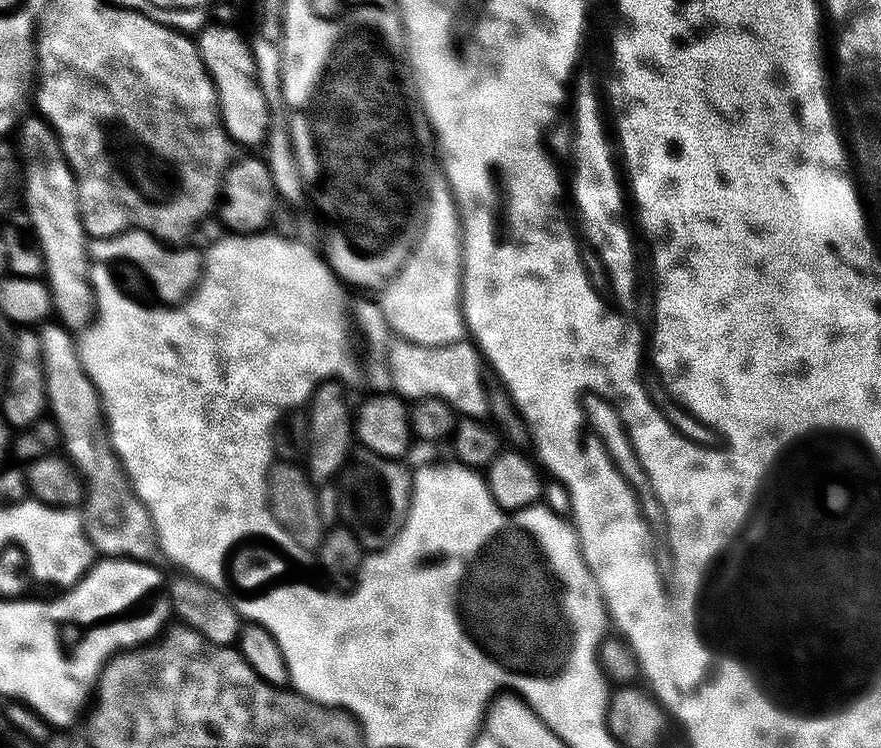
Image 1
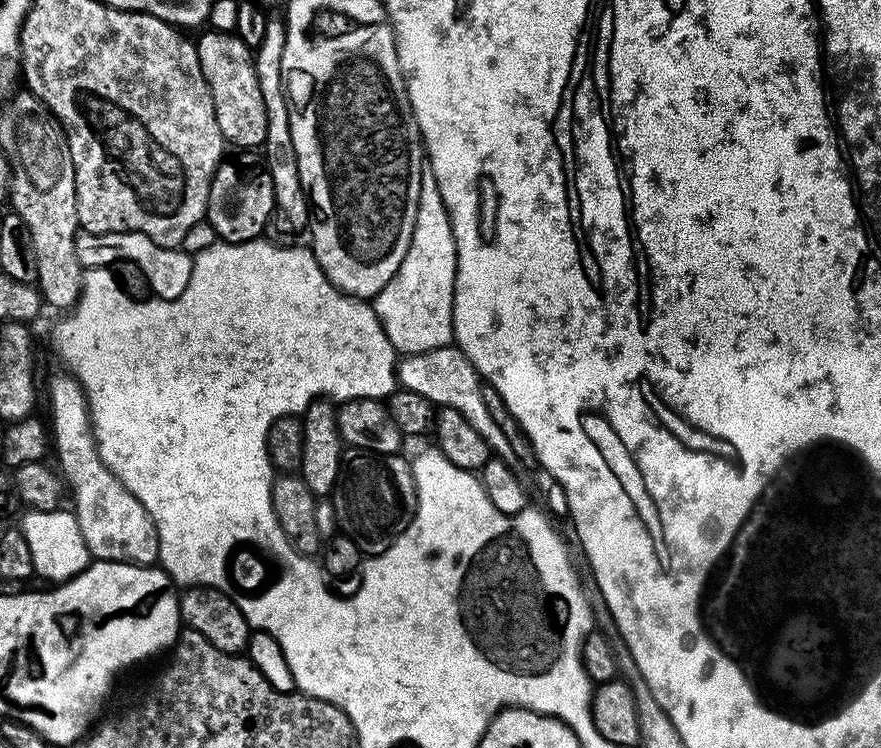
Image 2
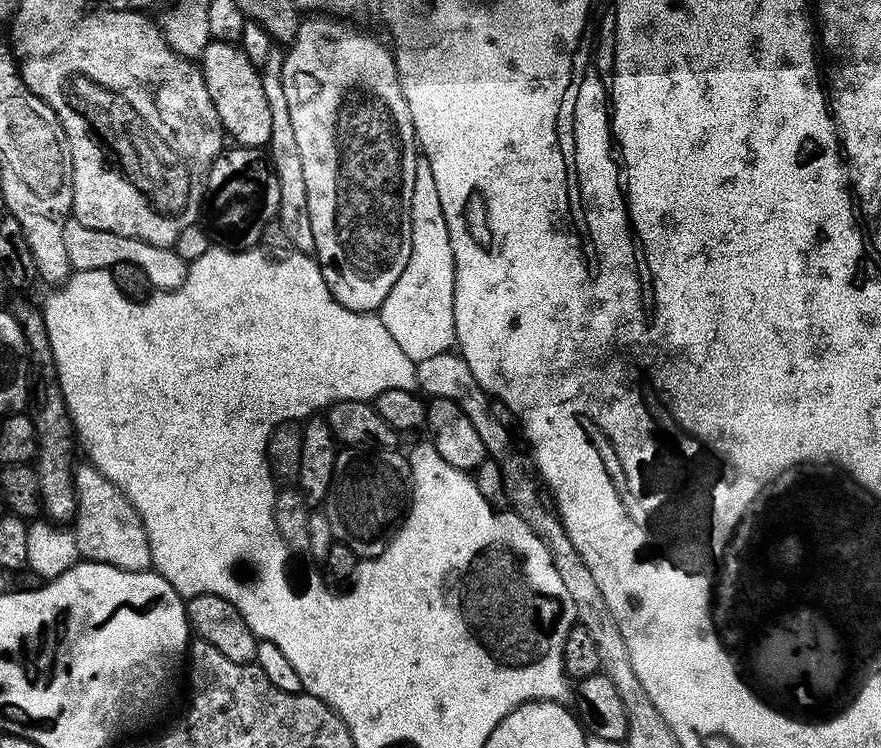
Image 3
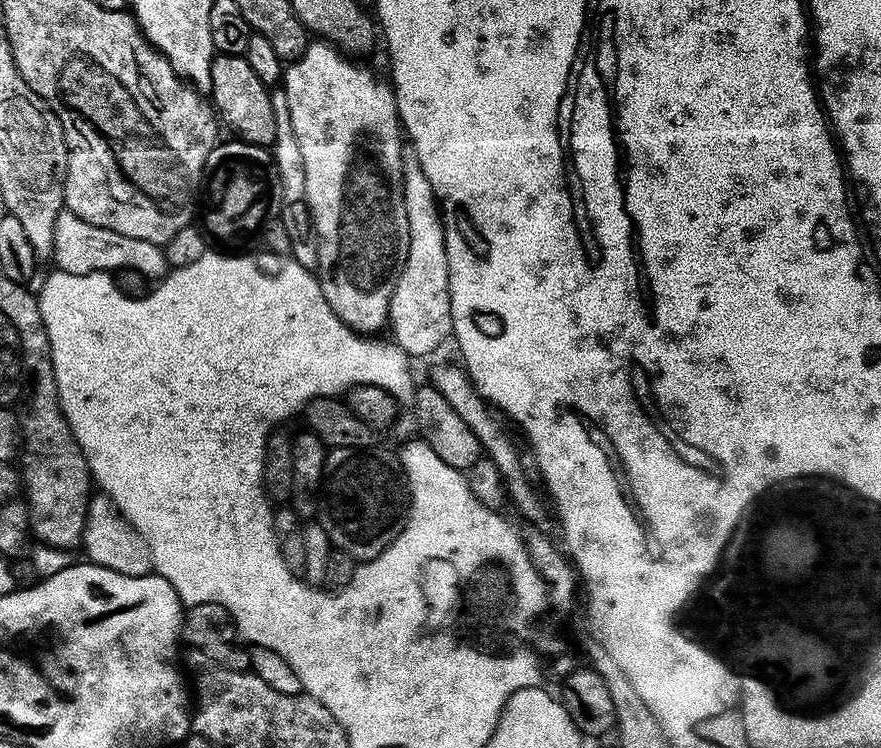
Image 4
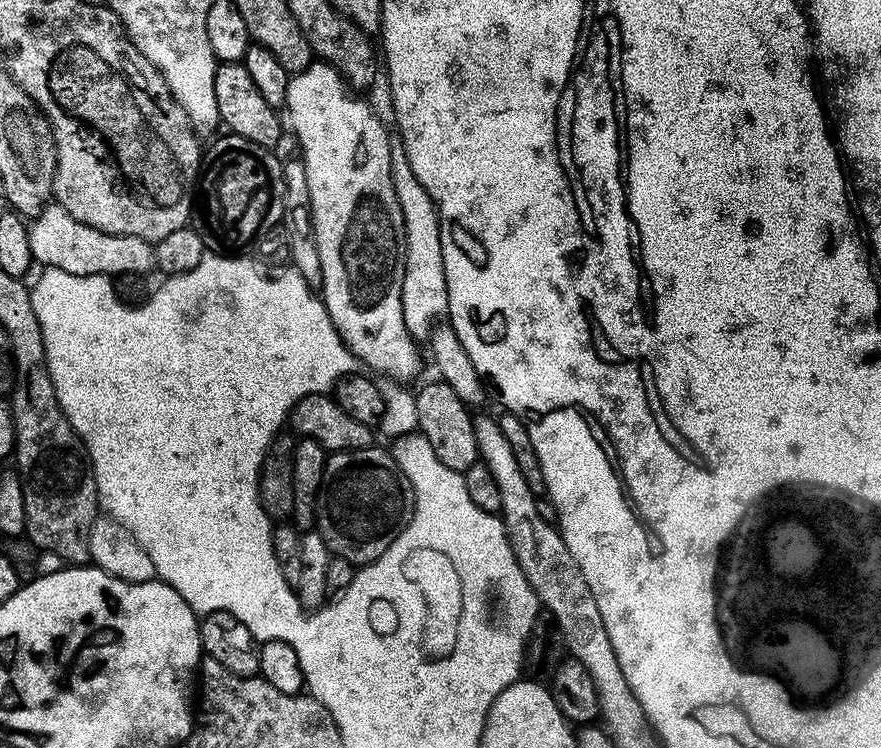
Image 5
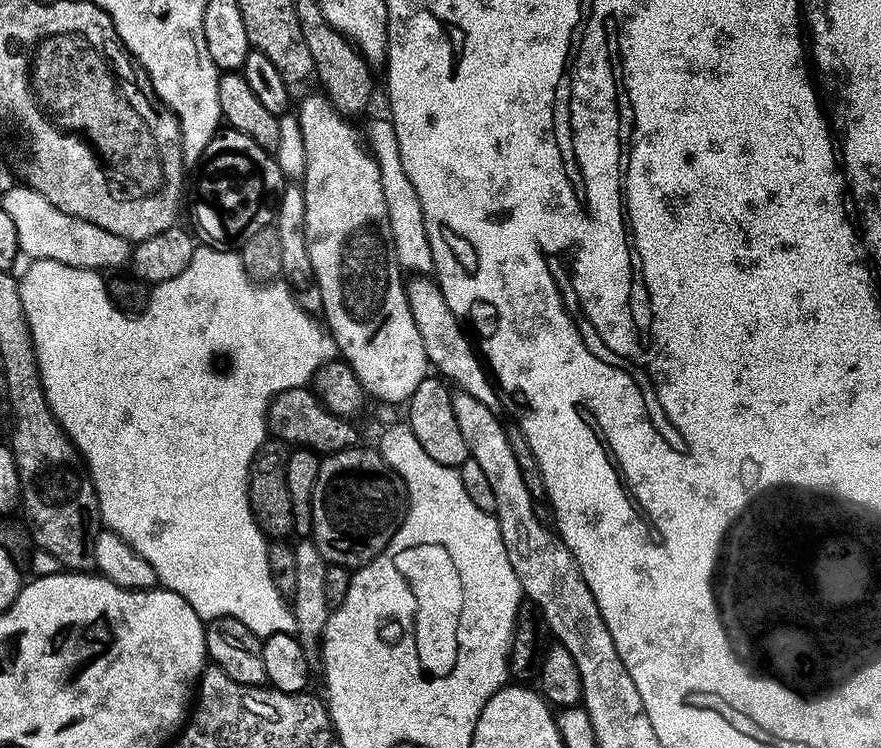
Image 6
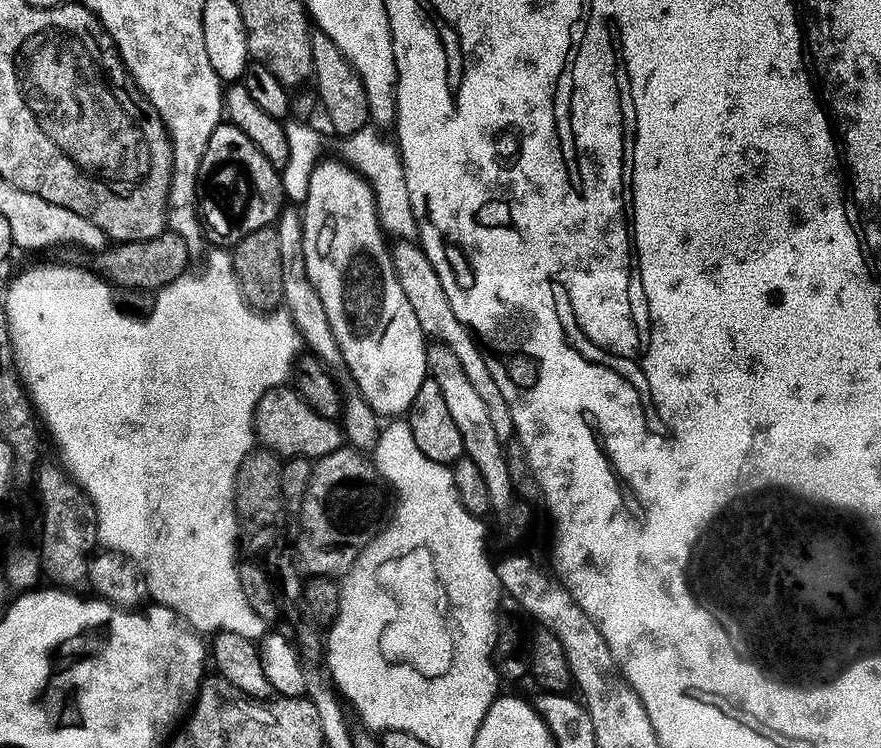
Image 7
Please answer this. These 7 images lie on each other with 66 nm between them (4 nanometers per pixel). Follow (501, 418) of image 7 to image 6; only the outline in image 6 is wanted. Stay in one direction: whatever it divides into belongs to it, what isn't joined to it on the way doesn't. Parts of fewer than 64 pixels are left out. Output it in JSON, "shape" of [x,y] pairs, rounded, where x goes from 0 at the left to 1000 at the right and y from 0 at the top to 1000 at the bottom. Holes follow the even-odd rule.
{"shape":[[[481,372],[478,374],[481,374],[478,380],[472,380],[469,385],[467,381],[462,386],[463,408],[470,420],[474,447],[479,447],[479,463],[484,463],[484,479],[487,488],[494,496],[496,492],[501,497],[496,499],[505,509],[512,511],[514,515],[518,512],[522,517],[519,520],[526,528],[540,532],[553,547],[561,552],[566,552],[568,545],[570,545],[570,531],[562,512],[556,507],[555,499],[552,496],[532,445],[528,443],[523,429],[519,428],[518,421],[511,414],[511,409],[506,404],[504,394],[499,392],[499,382],[494,373]]]}

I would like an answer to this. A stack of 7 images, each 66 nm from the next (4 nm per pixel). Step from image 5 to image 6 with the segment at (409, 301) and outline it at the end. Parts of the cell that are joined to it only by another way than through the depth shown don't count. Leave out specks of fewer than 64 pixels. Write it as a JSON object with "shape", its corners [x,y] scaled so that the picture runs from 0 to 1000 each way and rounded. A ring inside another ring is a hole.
{"shape":[[[436,158],[436,160],[419,163],[415,197],[431,229],[434,254],[443,291],[443,313],[447,318],[447,334],[455,360],[463,362],[464,358],[468,364],[481,364],[477,366],[489,365],[491,362],[490,336],[484,313],[479,273],[474,270],[474,259],[470,259],[470,249],[465,249],[465,238],[461,235],[461,227],[456,225],[456,206],[452,201],[452,179],[447,174],[444,159]]]}

